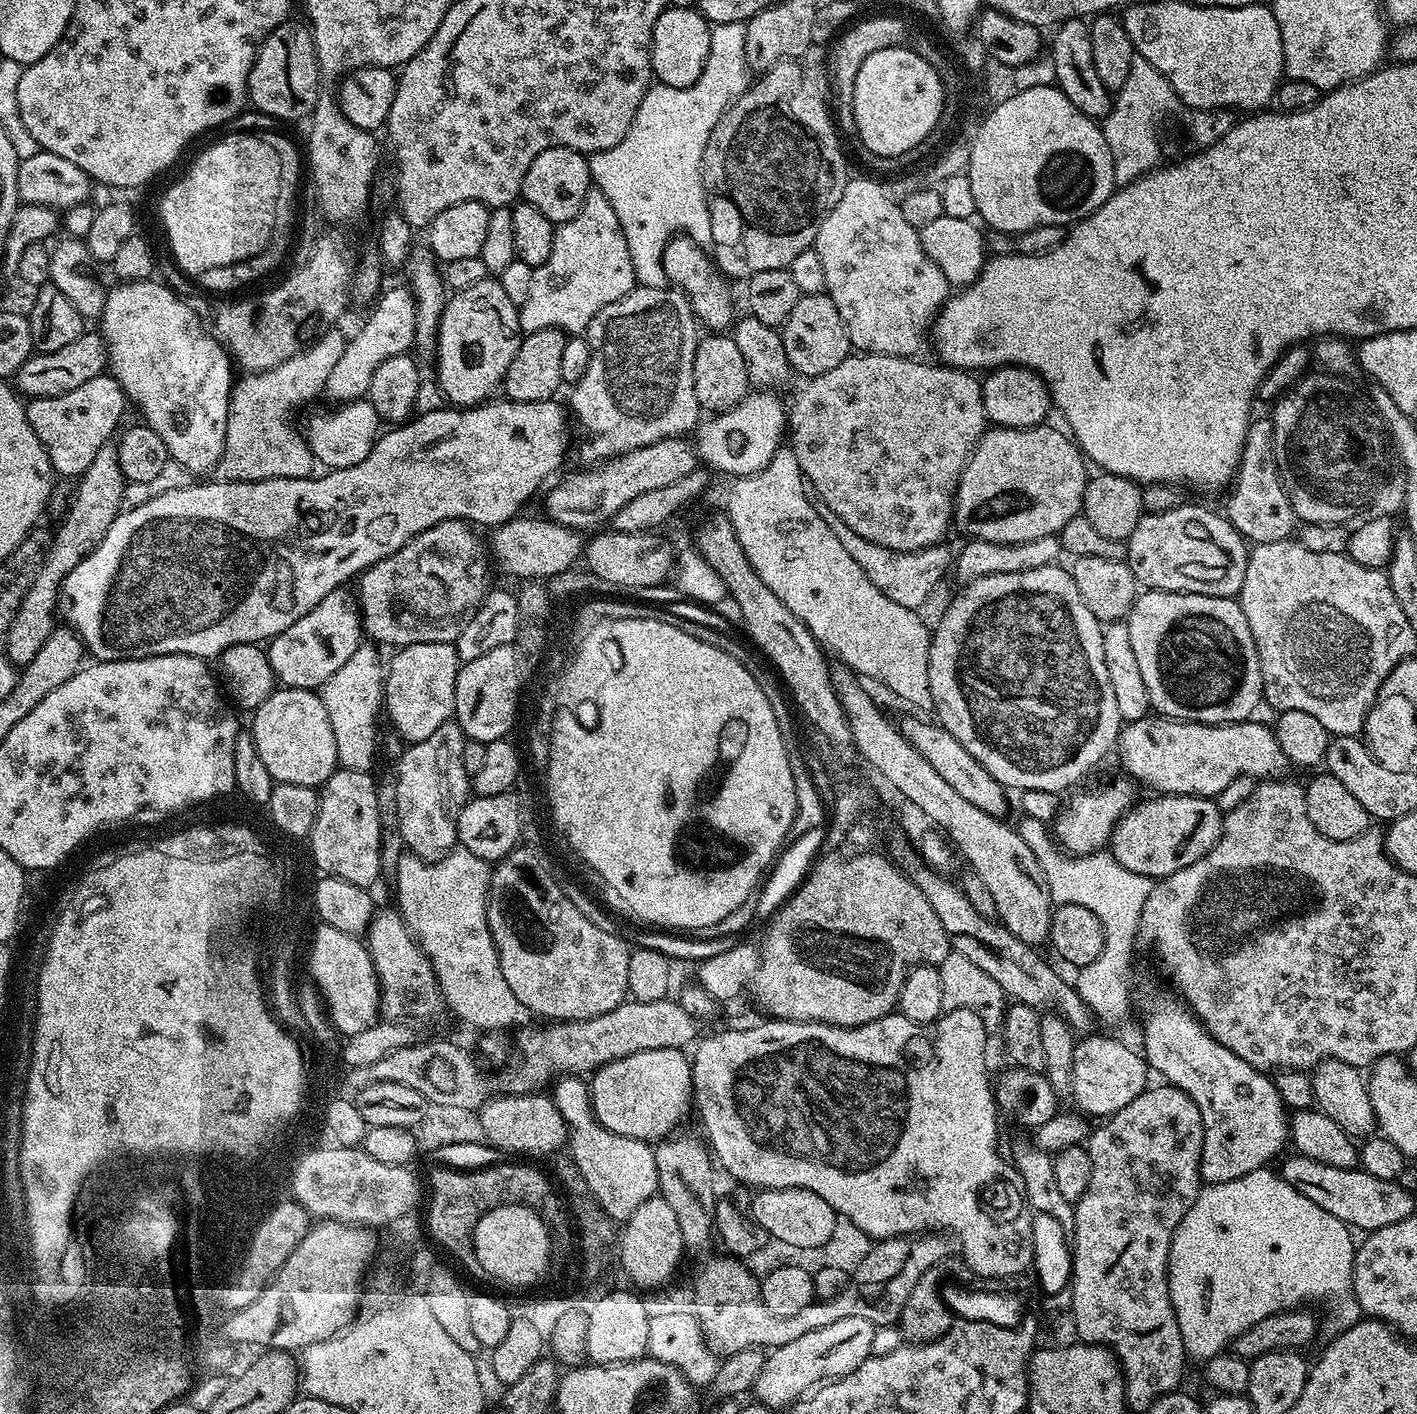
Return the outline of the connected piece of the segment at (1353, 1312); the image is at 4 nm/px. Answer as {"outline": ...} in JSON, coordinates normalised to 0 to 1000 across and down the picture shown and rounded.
{"outline":[[[893,825],[885,827],[882,830],[876,830],[868,836],[862,837],[854,837],[848,839],[845,847],[840,856],[834,861],[834,864],[830,868],[830,872],[826,881],[824,888],[824,912],[826,912],[826,921],[829,929],[831,932],[831,941],[834,941],[834,949],[836,950],[836,957],[847,963],[852,963],[855,959],[860,959],[865,955],[872,948],[872,946],[876,945],[885,935],[891,935],[891,932],[896,932],[899,929],[907,926],[915,926],[918,924],[923,924],[925,919],[937,919],[940,924],[940,928],[943,930],[944,940],[948,941],[956,938],[958,934],[960,933],[960,924],[957,923],[957,918],[954,916],[954,896],[957,892],[958,878],[956,876],[955,869],[951,866],[947,865],[941,859],[936,859],[933,853],[928,850],[924,850],[922,844],[913,842],[910,836],[908,836],[903,830],[903,828]]]}

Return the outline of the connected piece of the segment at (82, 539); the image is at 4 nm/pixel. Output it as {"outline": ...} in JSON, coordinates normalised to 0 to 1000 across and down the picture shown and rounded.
{"outline":[[[77,313],[66,321],[66,327],[56,337],[54,345],[54,349],[51,351],[51,357],[48,359],[48,363],[45,365],[45,368],[42,371],[42,375],[37,378],[37,384],[32,388],[31,400],[30,403],[27,403],[27,409],[24,409],[24,414],[16,423],[16,426],[11,432],[11,436],[8,438],[8,441],[2,450],[2,463],[5,464],[8,470],[16,471],[20,470],[30,460],[30,454],[35,451],[37,445],[41,438],[41,425],[42,423],[42,415],[47,409],[47,406],[55,397],[58,397],[72,383],[75,375],[78,375],[78,369],[84,365],[88,356],[88,336],[85,332],[85,321],[81,313]]]}

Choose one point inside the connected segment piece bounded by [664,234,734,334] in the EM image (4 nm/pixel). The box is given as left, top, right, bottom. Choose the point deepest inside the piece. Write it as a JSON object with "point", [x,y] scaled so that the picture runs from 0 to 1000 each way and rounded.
{"point":[487,190]}

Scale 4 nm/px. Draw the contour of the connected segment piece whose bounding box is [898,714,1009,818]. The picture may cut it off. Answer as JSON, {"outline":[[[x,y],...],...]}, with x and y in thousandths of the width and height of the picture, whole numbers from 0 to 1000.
{"outline":[[[649,505],[645,506],[648,506],[638,506],[634,509],[635,518],[639,522],[639,525],[642,525],[642,528],[645,528],[645,530],[648,530],[648,533],[651,533],[651,536],[653,536],[656,542],[659,542],[659,545],[665,550],[665,553],[668,553],[675,562],[679,562],[682,567],[690,570],[690,573],[696,573],[696,576],[705,579],[711,578],[712,561],[709,555],[705,554],[689,538],[687,533],[685,533],[685,530],[682,530],[682,528],[679,528],[679,525],[673,522],[673,519],[670,519],[662,511],[658,511],[657,508],[651,509],[649,507],[651,506]]]}

